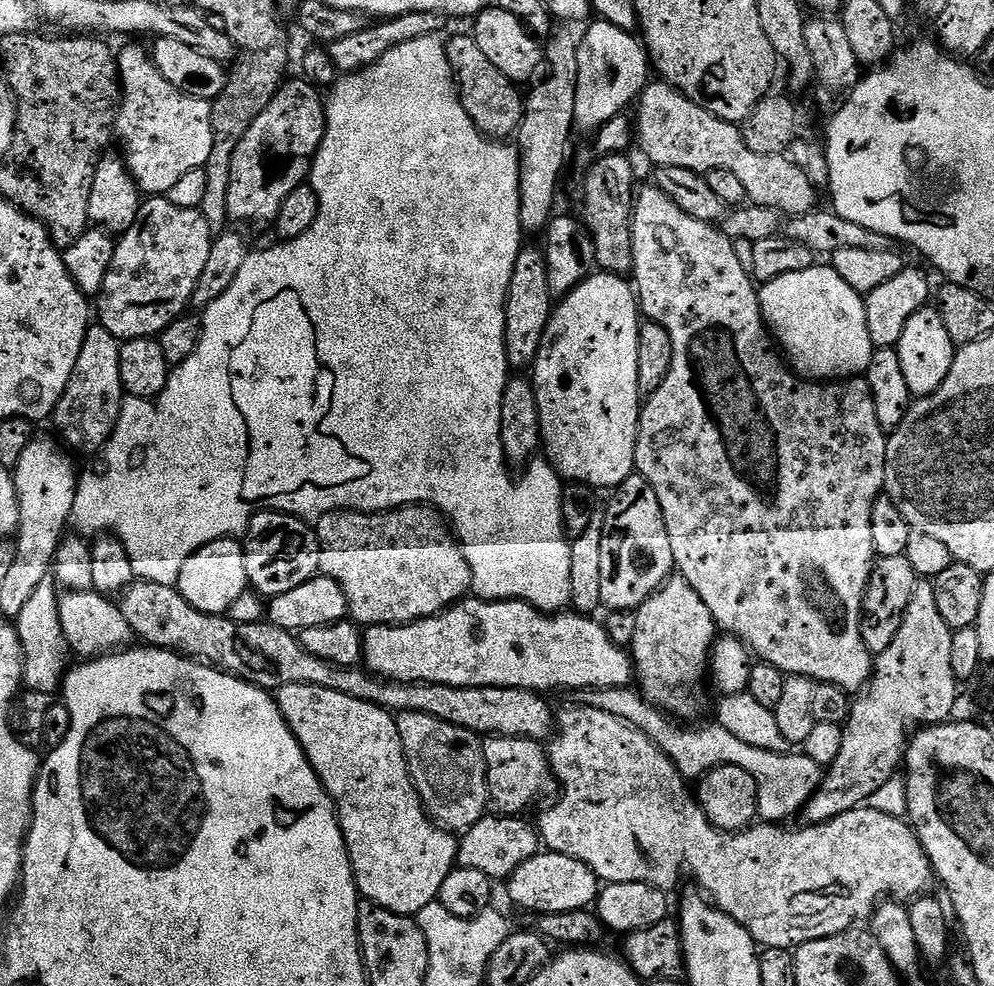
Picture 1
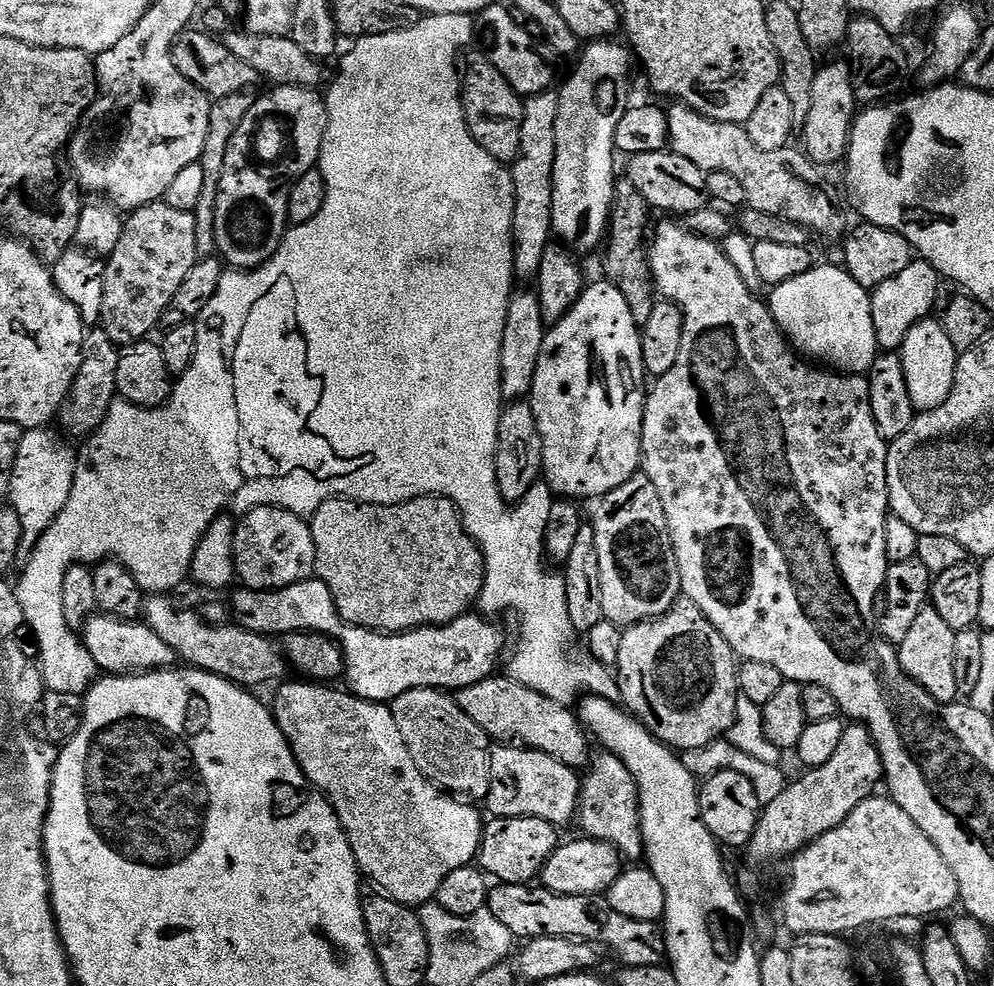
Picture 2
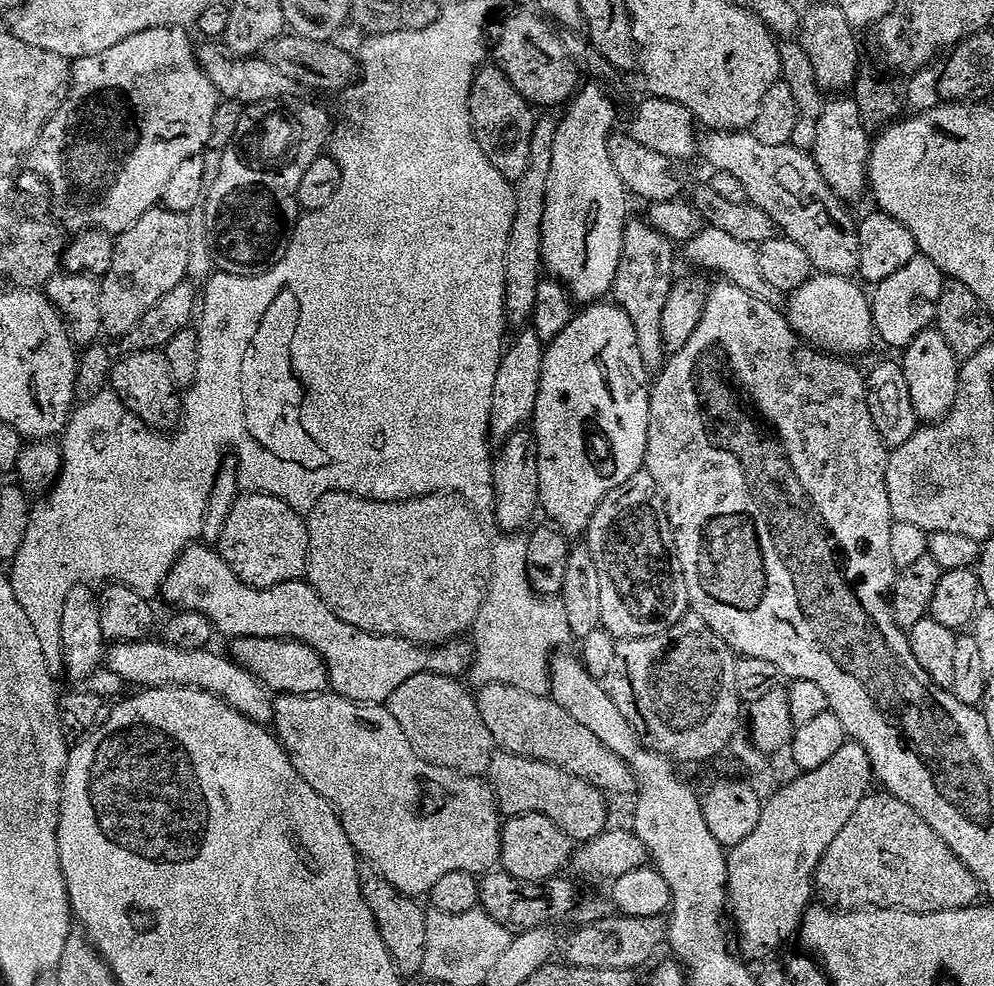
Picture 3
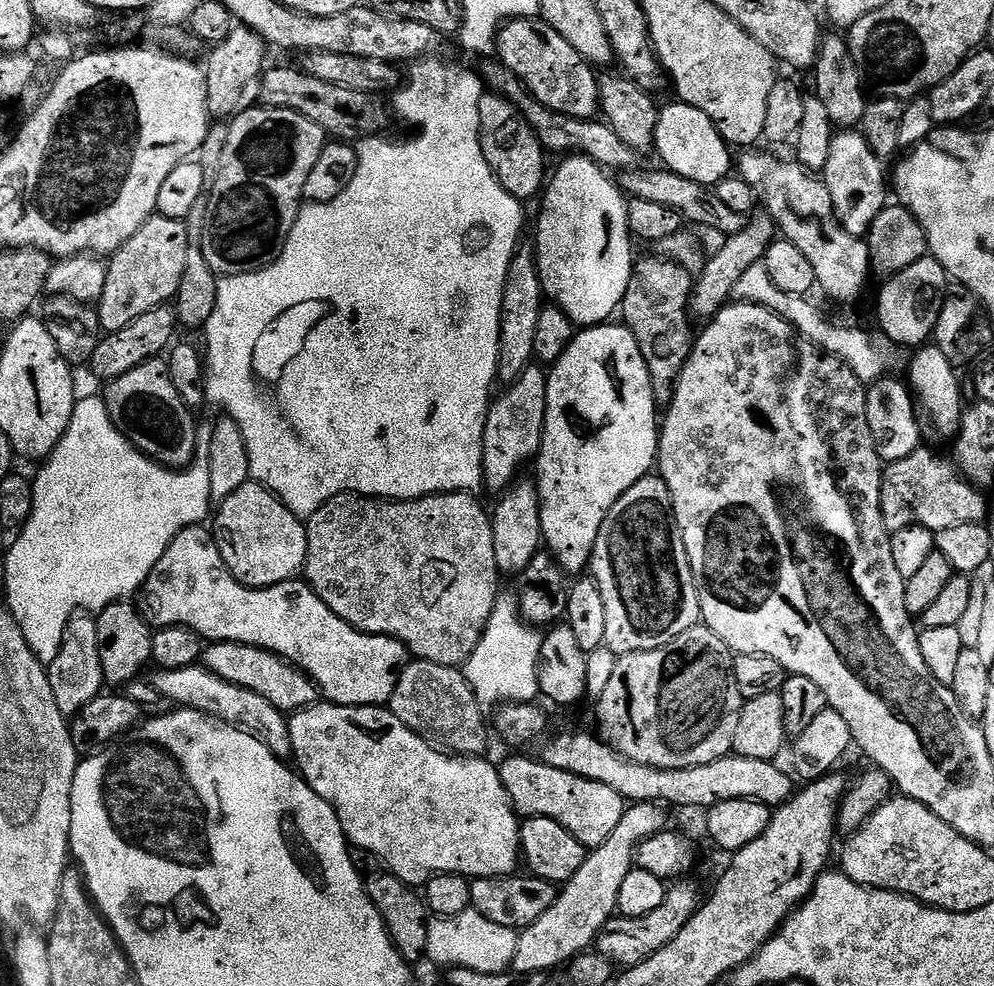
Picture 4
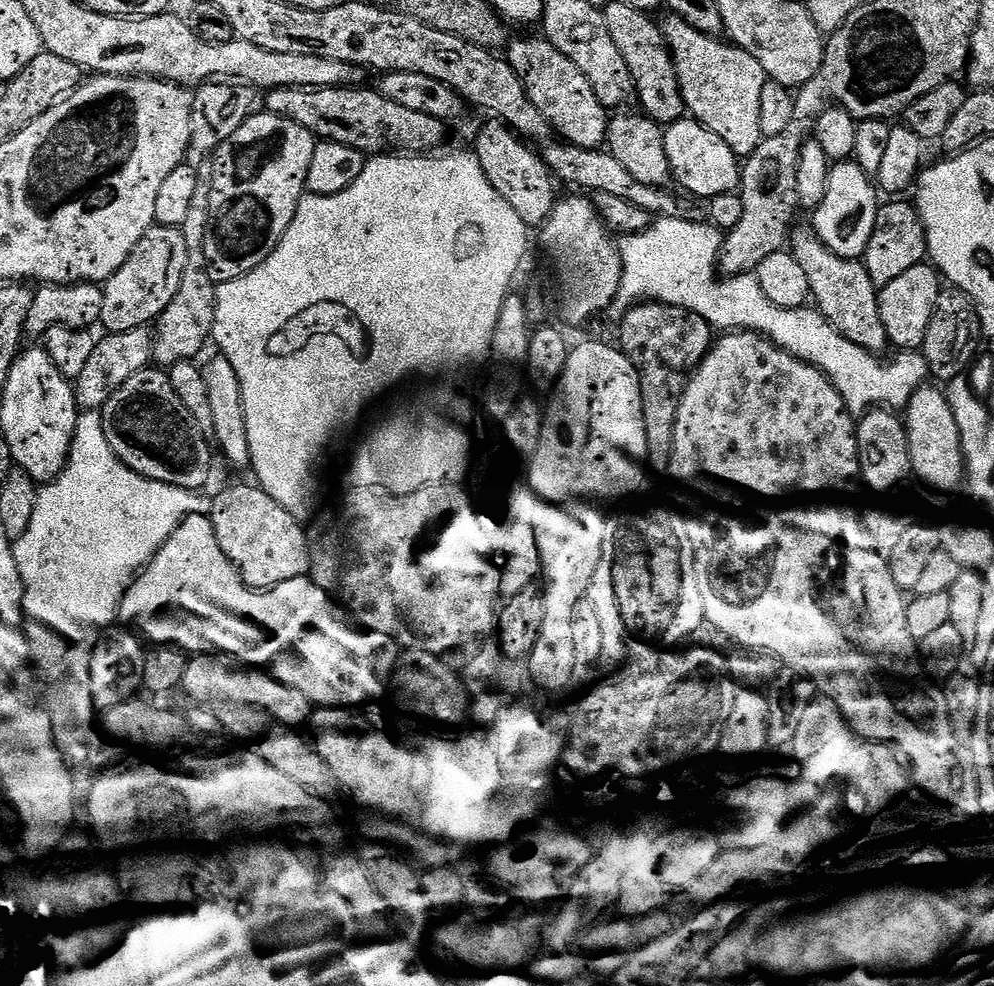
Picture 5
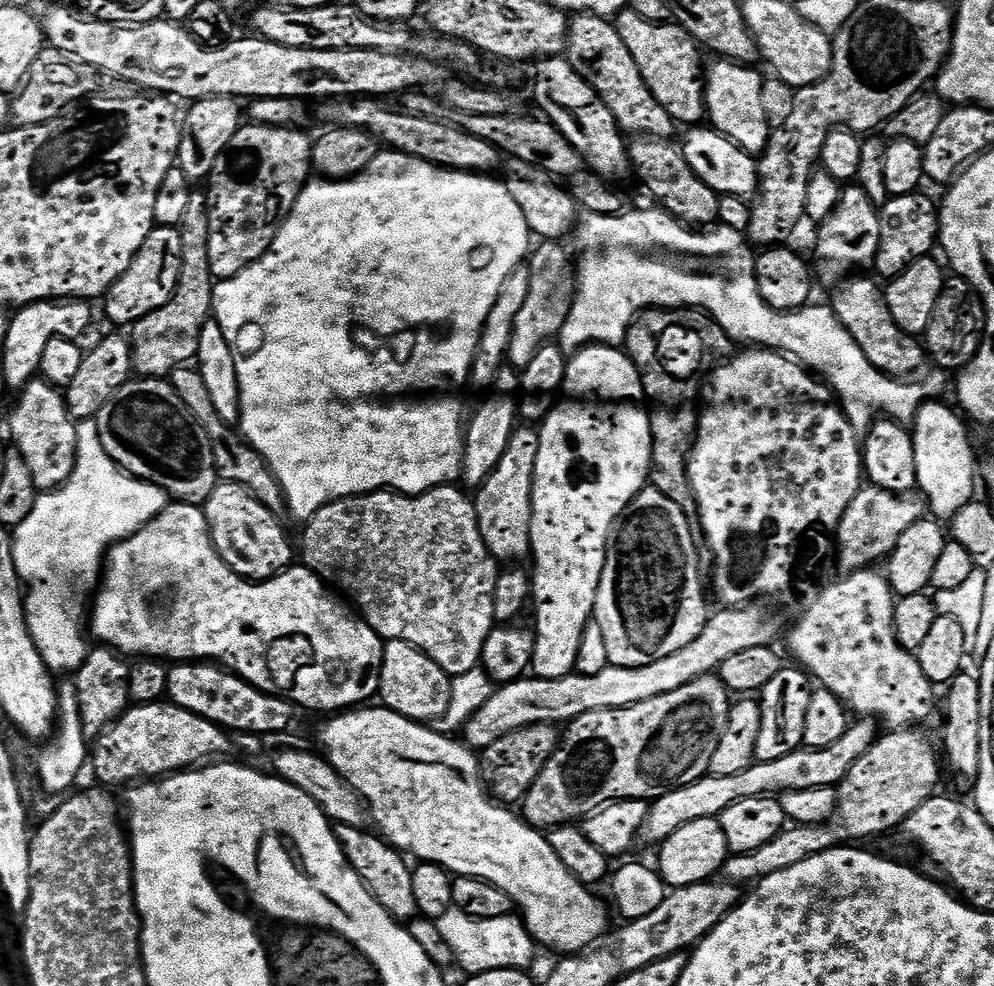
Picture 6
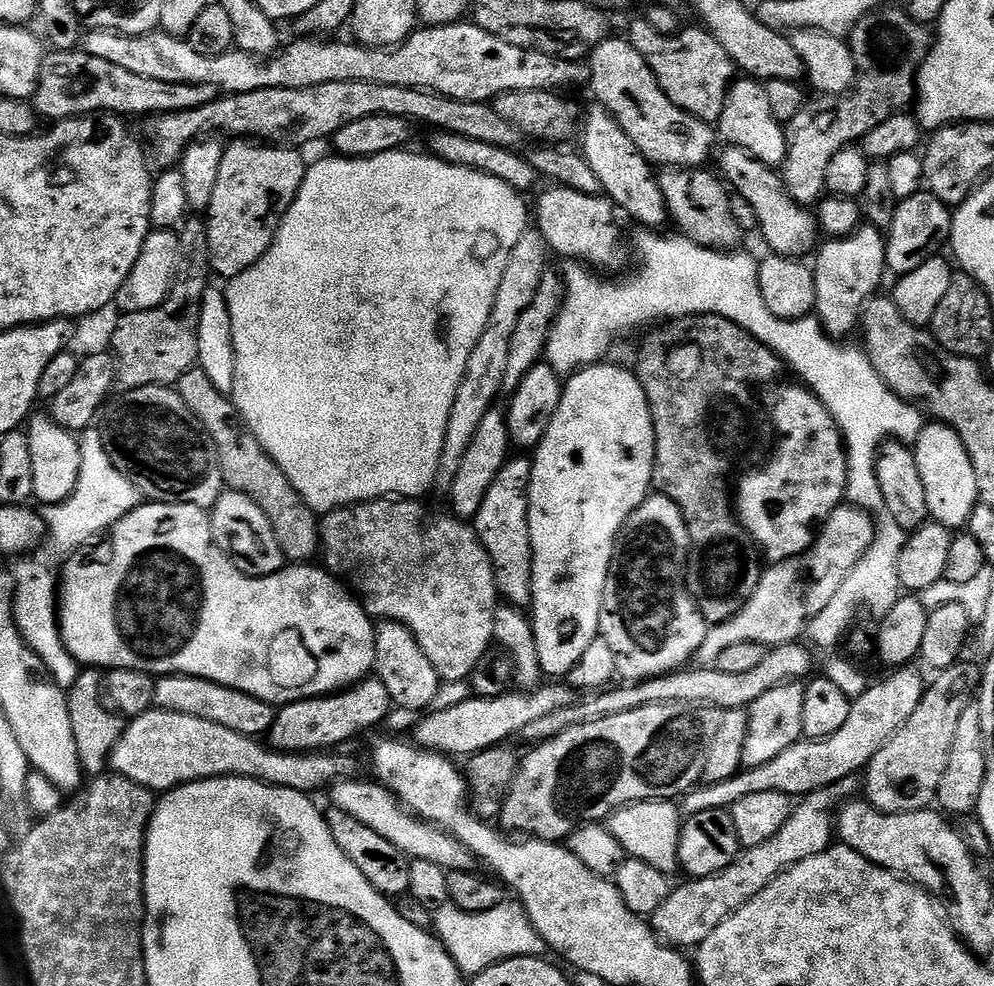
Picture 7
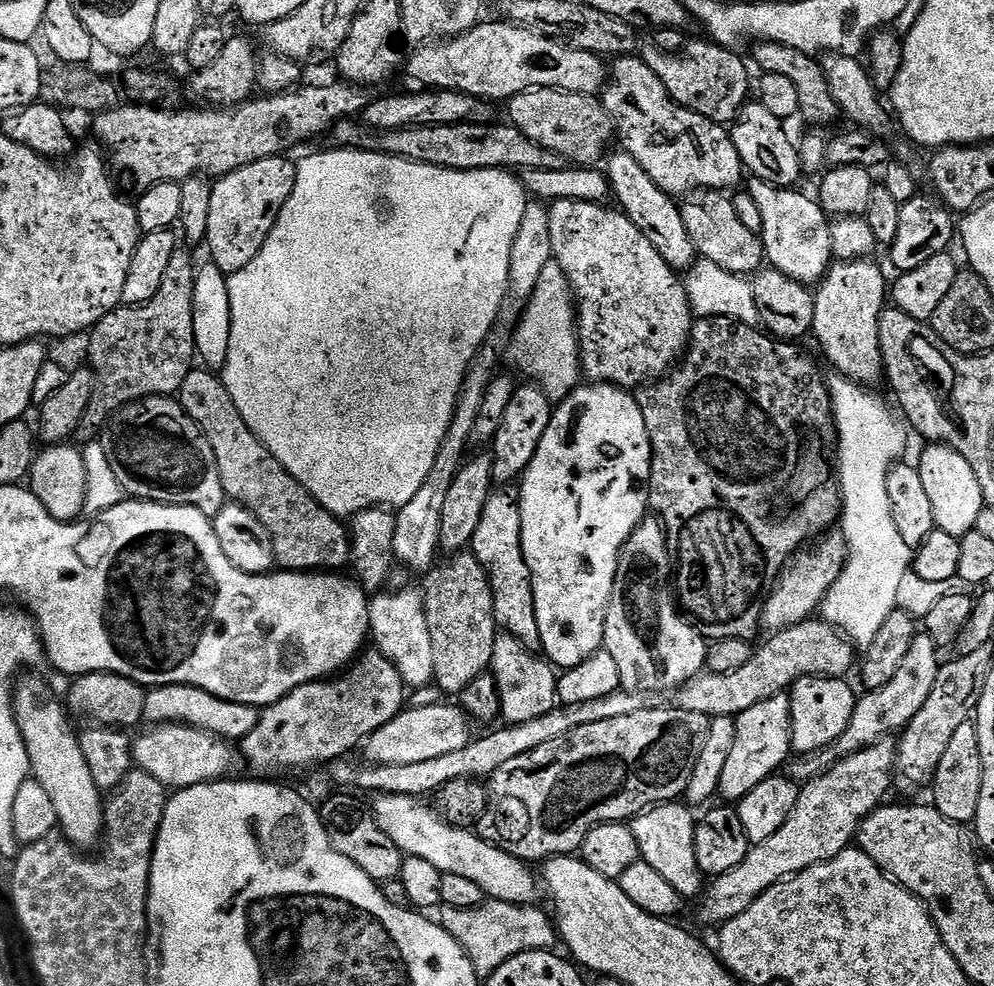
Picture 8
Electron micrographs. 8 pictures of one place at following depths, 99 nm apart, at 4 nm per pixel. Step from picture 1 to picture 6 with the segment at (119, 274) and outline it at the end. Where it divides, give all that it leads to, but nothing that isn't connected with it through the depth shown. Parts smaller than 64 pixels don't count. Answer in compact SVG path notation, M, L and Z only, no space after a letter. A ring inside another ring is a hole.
M153 227L146 242L142 242L142 250L138 250L134 262L130 262L130 270L126 270L126 274L122 274L108 295L103 297L102 304L109 322L131 326L146 318L146 314L154 314L154 310L166 306L178 286L181 270L182 234L179 227Z

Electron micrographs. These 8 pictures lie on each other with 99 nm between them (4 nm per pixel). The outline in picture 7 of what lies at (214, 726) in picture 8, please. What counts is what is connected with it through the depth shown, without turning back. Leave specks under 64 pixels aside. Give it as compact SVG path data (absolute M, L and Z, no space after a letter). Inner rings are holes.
M197 676L159 677L154 698L155 707L162 710L170 710L174 714L190 714L190 718L206 718L206 722L218 722L218 726L226 726L229 730L238 730L238 734L257 738L267 737L276 721L277 709L265 700Z

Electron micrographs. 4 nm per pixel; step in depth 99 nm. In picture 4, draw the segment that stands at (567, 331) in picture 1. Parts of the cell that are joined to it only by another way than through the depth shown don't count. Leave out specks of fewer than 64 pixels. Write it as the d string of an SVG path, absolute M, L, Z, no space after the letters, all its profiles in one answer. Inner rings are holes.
M605 322L577 331L573 335L570 346L566 346L562 358L558 358L556 363L551 365L548 372L544 433L542 434L539 453L534 460L534 465L536 464L534 479L540 494L542 540L547 551L552 553L553 558L558 561L565 573L573 574L572 572L576 572L575 574L580 574L591 565L592 551L594 550L594 542L598 538L598 530L602 526L606 514L614 506L614 502L618 502L618 498L622 498L622 494L626 490L630 490L630 486L634 486L643 476L649 475L657 467L656 451L660 445L660 430L658 427L658 412L656 416L656 403L658 403L658 397L655 388L652 387L652 379L648 373L646 362L642 358L642 350L638 346L634 334L624 327L623 323Z

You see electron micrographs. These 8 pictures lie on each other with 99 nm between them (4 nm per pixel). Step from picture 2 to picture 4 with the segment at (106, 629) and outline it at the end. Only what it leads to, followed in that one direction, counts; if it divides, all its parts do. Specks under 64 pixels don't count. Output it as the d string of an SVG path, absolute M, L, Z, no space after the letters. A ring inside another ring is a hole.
M191 664L188 668L176 670L156 670L153 673L153 690L158 695L173 700L173 705L193 708L196 712L204 712L207 716L213 716L215 720L232 724L235 728L256 736L276 756L291 757L289 717L277 710L271 702L266 702L266 698L254 694L254 690L234 686L234 682L226 682L226 678L218 678L218 674L214 674L209 668L200 664Z

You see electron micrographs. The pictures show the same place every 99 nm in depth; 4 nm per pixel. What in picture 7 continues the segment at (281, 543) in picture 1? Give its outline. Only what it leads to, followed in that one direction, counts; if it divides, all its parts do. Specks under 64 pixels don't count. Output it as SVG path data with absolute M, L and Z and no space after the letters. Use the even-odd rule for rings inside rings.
M231 490L220 493L218 502L210 509L210 534L216 543L216 551L231 562L232 567L247 576L269 576L285 567L282 546L274 538L274 530L262 510L246 494Z

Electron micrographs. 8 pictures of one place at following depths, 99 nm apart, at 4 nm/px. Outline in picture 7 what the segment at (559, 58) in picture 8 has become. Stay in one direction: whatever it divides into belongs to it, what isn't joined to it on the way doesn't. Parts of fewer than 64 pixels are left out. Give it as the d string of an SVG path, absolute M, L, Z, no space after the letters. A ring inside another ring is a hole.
M461 22L459 24L443 24L437 28L431 26L417 27L416 31L397 48L365 48L359 42L352 44L319 44L319 39L304 38L288 49L277 51L271 58L263 62L259 56L251 56L239 50L229 50L220 56L203 56L194 50L187 39L172 36L168 32L146 32L142 36L123 36L120 32L92 30L83 37L83 51L94 58L103 58L105 62L114 62L114 66L122 66L130 70L130 74L142 74L142 78L154 78L158 82L171 84L206 84L224 94L234 92L253 92L263 88L309 88L322 86L326 82L378 82L382 86L406 86L407 88L425 88L428 92L437 92L446 98L454 98L462 102L478 102L487 104L496 97L507 92L529 92L538 90L564 90L582 76L575 63L570 60L559 60L557 56L547 56L535 52L532 48L510 46L510 42L502 42L494 34L482 30L477 24Z

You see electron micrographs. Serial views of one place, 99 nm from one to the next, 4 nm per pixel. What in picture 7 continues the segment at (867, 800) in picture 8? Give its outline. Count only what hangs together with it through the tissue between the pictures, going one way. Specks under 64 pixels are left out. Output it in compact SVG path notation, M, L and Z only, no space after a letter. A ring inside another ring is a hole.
M852 778L812 792L793 807L790 818L786 818L786 826L782 826L782 830L778 830L778 834L770 838L770 842L743 849L734 863L726 866L724 872L692 878L687 881L689 884L684 884L681 888L673 887L666 902L662 902L662 906L658 906L658 910L650 917L652 931L656 933L660 943L677 950L699 948L718 926L722 926L722 922L726 922L726 918L742 910L742 906L746 906L750 898L762 894L771 880L778 878L798 862L814 858L816 854L822 854L833 847L834 813L841 802L855 797L857 792L857 781Z

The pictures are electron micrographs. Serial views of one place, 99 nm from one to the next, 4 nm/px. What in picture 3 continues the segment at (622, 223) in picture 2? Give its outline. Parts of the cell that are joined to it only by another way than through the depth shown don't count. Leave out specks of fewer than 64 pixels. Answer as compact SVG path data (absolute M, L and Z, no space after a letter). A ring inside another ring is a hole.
M629 219L624 228L622 258L618 262L618 274L614 278L610 296L630 318L638 350L642 354L642 362L649 370L663 369L666 363L662 342L662 310L666 310L666 298L670 298L674 283L672 267L676 264L676 252L677 245L658 234L658 230L654 230L654 226L650 226L647 219Z

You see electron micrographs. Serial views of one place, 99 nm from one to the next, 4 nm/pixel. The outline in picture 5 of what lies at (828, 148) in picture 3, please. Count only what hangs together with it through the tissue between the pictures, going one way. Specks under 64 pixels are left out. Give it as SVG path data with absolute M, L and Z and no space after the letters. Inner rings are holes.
M833 163L826 198L822 198L822 202L814 209L815 235L840 255L863 257L870 234L874 234L874 222L878 222L878 210L882 203L882 196L879 195L877 181L859 163Z

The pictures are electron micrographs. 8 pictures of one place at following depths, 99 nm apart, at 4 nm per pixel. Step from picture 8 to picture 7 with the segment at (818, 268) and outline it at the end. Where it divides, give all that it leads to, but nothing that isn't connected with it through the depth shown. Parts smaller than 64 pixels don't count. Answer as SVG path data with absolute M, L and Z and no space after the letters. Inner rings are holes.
M735 146L725 149L720 156L719 175L735 195L750 202L754 214L758 214L759 235L764 235L765 242L772 247L769 249L777 256L807 257L807 252L811 253L818 244L818 221L815 215L805 205L790 198L781 177L773 169L767 168L761 160L754 159L749 152Z

